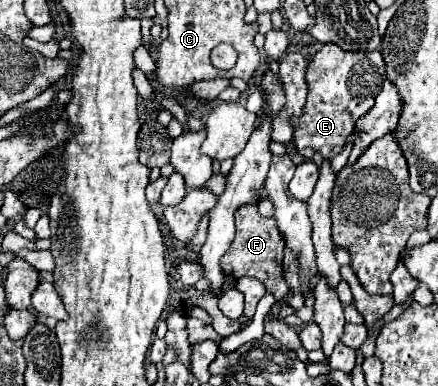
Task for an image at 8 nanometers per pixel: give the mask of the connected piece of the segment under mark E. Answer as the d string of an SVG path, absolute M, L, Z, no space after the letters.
M326 43L314 55L306 71L308 99L302 115L298 119L290 119L296 151L306 159L314 153L320 153L322 157L338 155L354 131L354 123L372 109L376 95L382 91L382 83L386 79L384 69L386 65L380 51L348 53L334 43Z

